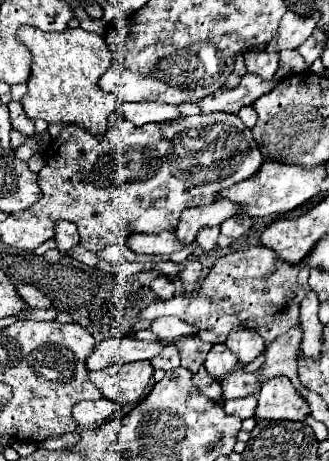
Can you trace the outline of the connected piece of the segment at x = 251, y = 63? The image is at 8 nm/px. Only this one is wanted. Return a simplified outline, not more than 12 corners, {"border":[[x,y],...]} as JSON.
{"border":[[244,53],[246,69],[262,79],[278,71],[278,53]]}

